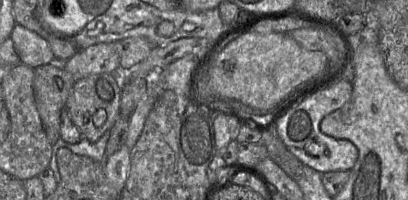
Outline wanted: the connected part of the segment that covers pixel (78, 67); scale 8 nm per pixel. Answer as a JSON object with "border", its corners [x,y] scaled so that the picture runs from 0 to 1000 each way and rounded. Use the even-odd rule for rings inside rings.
{"border":[[[282,210],[240,215],[191,260],[154,315],[186,395],[243,365],[279,365],[294,340],[294,275]]]}

